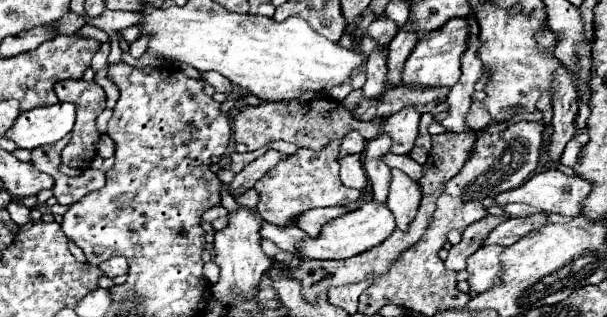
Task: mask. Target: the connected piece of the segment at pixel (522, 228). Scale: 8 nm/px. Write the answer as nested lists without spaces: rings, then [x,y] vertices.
[[[542,212],[540,214],[534,214],[534,216],[528,216],[528,218],[510,218],[508,222],[502,222],[500,226],[496,226],[486,236],[486,240],[482,244],[484,246],[488,246],[488,244],[512,246],[514,242],[518,242],[520,238],[524,238],[532,230],[538,230],[544,224],[548,224],[548,220],[546,220],[546,216]]]

